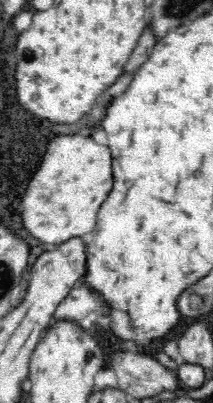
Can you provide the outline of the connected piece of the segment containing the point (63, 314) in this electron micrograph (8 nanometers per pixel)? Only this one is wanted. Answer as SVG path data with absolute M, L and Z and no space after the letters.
M83 284L72 289L57 306L51 322L57 319L72 319L83 329L89 329L97 323L99 317L107 317L109 311L111 309L107 307L107 303L103 303L103 299L95 291L87 289Z

